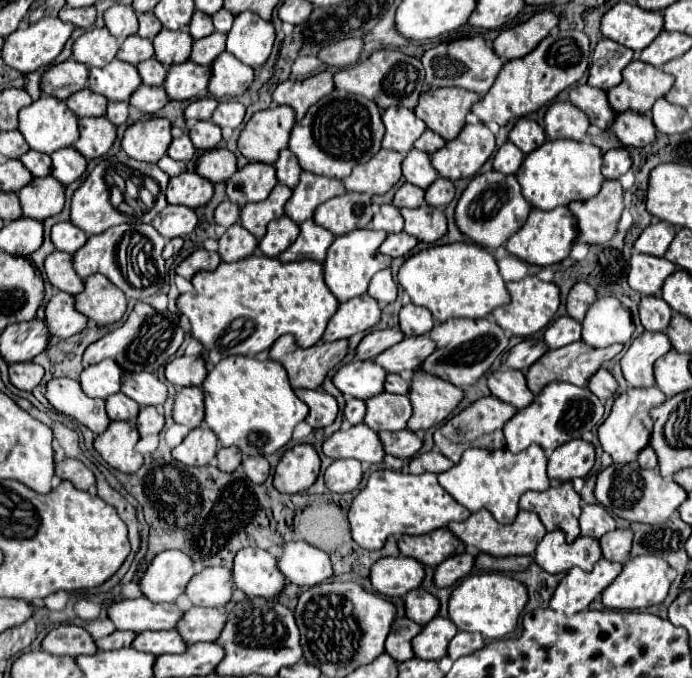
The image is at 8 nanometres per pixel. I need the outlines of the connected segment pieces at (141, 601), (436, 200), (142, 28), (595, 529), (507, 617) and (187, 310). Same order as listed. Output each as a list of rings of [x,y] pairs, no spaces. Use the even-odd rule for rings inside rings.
[[[145,597],[125,599],[109,607],[109,619],[117,629],[129,629],[135,633],[175,629],[183,611],[175,603],[153,603]]]
[[[437,177],[435,183],[431,183],[429,189],[425,191],[425,201],[433,207],[445,207],[451,203],[453,195],[455,195],[453,183],[445,177]]]
[[[141,13],[139,15],[139,35],[153,39],[161,31],[161,23],[157,23],[157,17],[153,13]]]
[[[585,503],[579,523],[581,523],[581,535],[589,535],[595,539],[601,539],[605,533],[609,533],[617,527],[615,519],[599,503],[595,503],[595,505]]]
[[[479,573],[469,575],[451,593],[449,599],[449,619],[459,631],[481,633],[487,639],[501,639],[509,635],[519,621],[523,607],[527,605],[527,589],[523,583],[501,575],[501,573]]]
[[[251,255],[243,261],[221,263],[215,271],[199,271],[191,279],[191,283],[195,295],[179,295],[177,307],[189,319],[193,337],[199,339],[207,351],[221,349],[223,353],[231,351],[231,355],[257,355],[259,351],[269,349],[285,333],[295,335],[297,345],[313,347],[321,341],[329,319],[339,307],[339,301],[333,297],[323,281],[323,265],[315,261],[281,263],[279,259],[271,259],[265,255]]]

